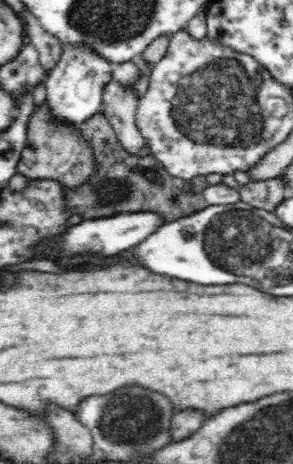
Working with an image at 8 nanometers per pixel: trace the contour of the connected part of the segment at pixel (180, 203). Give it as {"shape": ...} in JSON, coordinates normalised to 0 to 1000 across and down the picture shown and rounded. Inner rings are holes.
{"shape":[[[352,239],[331,241],[314,248],[314,254],[280,263],[266,272],[266,280],[273,280],[280,304],[300,306],[314,317],[317,358],[324,358],[317,373],[290,386],[287,394],[273,397],[266,409],[225,409],[225,427],[232,427],[232,444],[239,444],[246,461],[273,461],[280,474],[375,470],[375,466],[413,461],[519,459],[546,478],[560,478],[560,474],[573,478],[614,470],[621,463],[689,455],[710,444],[693,425],[696,407],[713,399],[700,379],[666,381],[652,392],[655,405],[642,407],[635,390],[570,373],[556,353],[529,343],[505,315],[478,317],[468,332],[444,330],[406,306],[386,272]]]}

